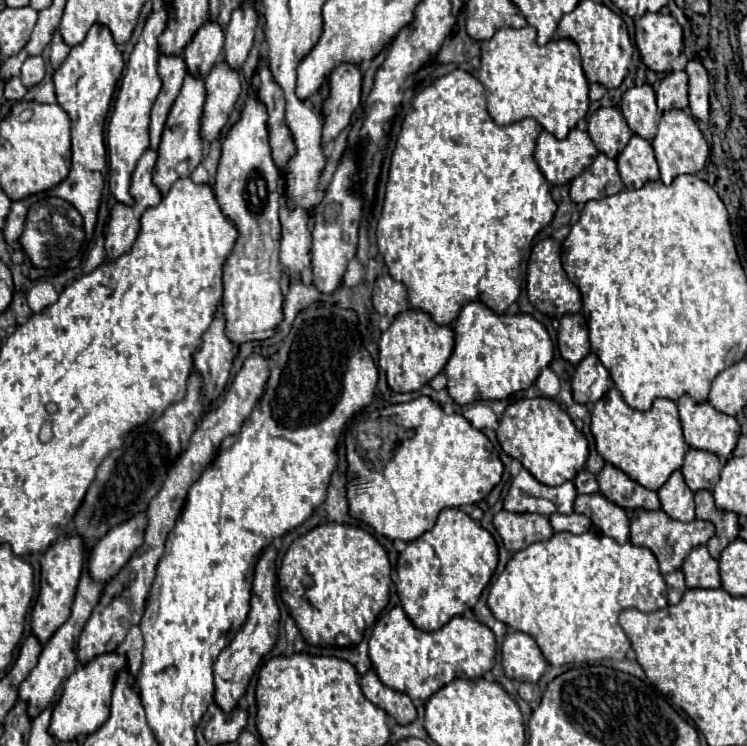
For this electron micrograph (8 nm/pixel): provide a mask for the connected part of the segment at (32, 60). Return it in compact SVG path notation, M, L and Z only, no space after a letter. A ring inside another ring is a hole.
M30 56L26 58L26 62L22 64L22 72L20 72L20 80L26 88L32 88L34 84L38 84L44 78L46 66L44 60L40 56Z

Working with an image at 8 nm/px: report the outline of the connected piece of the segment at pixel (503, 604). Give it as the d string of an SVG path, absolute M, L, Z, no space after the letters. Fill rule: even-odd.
M556 532L546 542L530 544L508 560L504 572L496 578L488 594L488 608L492 610L494 618L532 636L552 666L624 660L630 642L618 624L618 614L628 608L656 612L666 606L666 582L658 570L654 554L648 548L632 546L630 542L618 544L600 532L584 532L580 536L570 532Z

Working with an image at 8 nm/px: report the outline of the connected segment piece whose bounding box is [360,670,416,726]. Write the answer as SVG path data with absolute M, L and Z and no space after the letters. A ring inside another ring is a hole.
M368 670L360 678L360 688L362 688L364 696L374 706L386 710L386 714L392 716L398 724L404 726L404 724L410 724L410 722L416 720L416 708L414 708L412 700L406 694L394 692L388 686L384 686L374 670Z

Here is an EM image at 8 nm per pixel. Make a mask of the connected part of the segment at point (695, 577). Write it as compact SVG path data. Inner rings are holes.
M696 546L686 556L682 572L688 588L720 588L718 562L708 554L706 546Z

